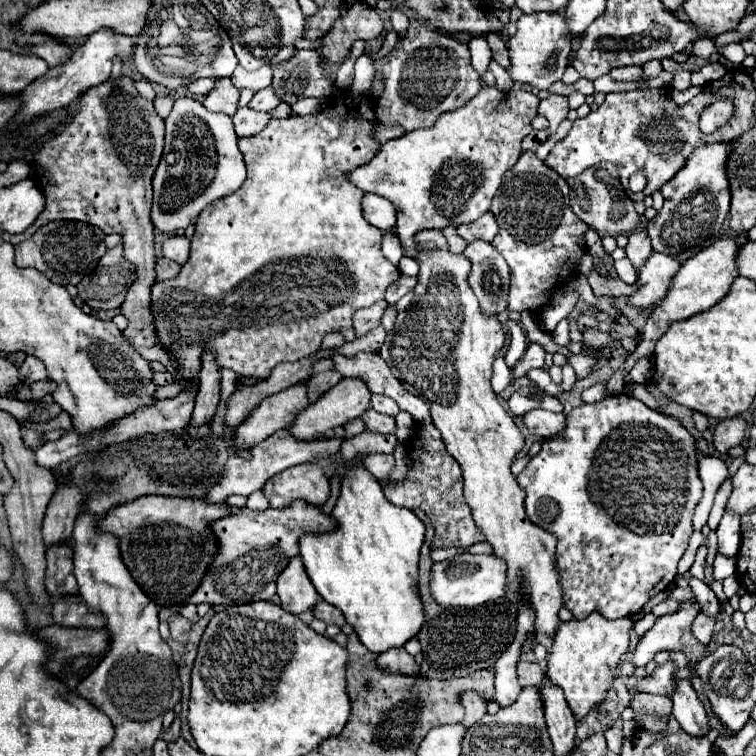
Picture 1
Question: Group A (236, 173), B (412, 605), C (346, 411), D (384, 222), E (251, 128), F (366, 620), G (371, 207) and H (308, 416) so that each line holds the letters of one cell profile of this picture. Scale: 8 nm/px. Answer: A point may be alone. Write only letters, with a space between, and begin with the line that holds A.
A
B F
C H
D G
E

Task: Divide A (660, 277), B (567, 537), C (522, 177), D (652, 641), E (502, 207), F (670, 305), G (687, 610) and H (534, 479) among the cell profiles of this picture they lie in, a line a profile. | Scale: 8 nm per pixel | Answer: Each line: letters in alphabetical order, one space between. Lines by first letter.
A
B H
C E
D G
F

